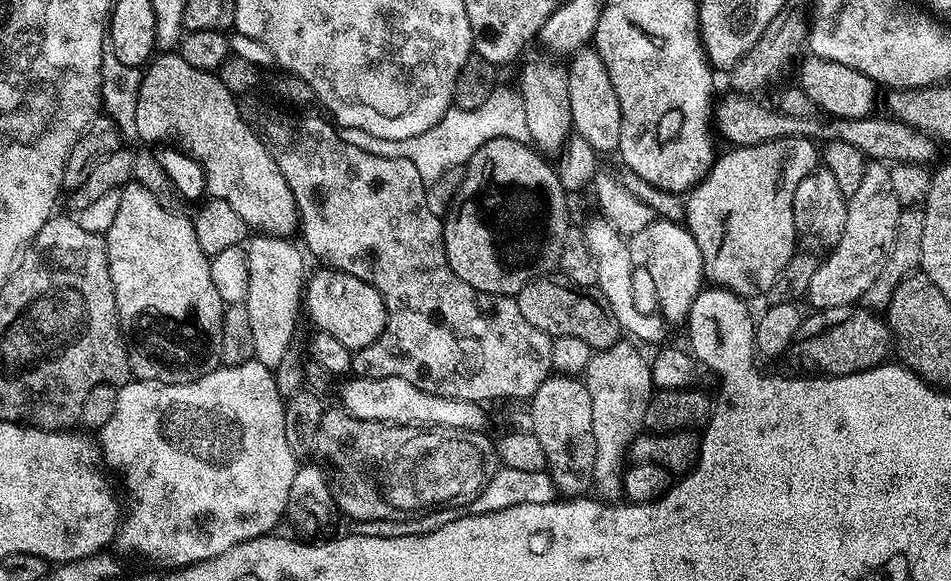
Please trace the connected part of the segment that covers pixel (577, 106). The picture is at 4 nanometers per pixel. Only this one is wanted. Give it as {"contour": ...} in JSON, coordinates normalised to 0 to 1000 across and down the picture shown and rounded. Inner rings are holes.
{"contour":[[[615,79],[596,105],[597,146],[599,148],[599,196],[601,198],[601,219],[605,232],[616,244],[629,263],[647,263],[652,253],[652,232],[654,231],[654,189],[650,182],[650,162],[646,162],[646,148],[641,143],[641,127],[637,127],[637,117],[633,100],[627,91],[626,81]]]}

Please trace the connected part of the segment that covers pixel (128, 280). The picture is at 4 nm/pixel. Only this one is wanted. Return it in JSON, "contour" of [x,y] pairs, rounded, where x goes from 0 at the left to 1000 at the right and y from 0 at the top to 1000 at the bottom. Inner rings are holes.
{"contour":[[[136,313],[126,325],[126,346],[124,348],[124,370],[120,375],[120,389],[111,403],[114,423],[114,456],[116,458],[116,478],[120,492],[120,513],[122,515],[122,539],[126,549],[126,568],[130,575],[130,594],[135,599],[135,621],[139,632],[139,645],[145,654],[158,657],[170,657],[171,661],[190,661],[212,651],[221,644],[227,633],[232,632],[236,611],[233,609],[233,582],[236,580],[236,534],[238,522],[229,506],[222,478],[221,444],[208,423],[208,410],[204,403],[202,379],[197,370],[180,365],[170,356],[166,341],[158,334],[149,318]]]}

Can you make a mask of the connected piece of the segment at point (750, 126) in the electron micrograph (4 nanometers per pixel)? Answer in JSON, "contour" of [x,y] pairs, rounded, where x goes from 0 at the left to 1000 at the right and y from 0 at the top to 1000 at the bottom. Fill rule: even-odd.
{"contour":[[[766,162],[766,167],[762,169],[761,174],[754,177],[751,186],[751,213],[752,219],[755,222],[756,232],[757,227],[759,232],[762,234],[763,239],[767,243],[764,244],[767,250],[773,251],[775,255],[783,255],[784,251],[793,251],[794,248],[804,248],[805,244],[810,244],[811,241],[817,241],[818,238],[831,238],[832,234],[846,234],[849,241],[853,241],[855,244],[870,244],[873,241],[880,241],[881,244],[894,244],[894,251],[899,251],[901,258],[909,267],[914,277],[917,279],[941,279],[943,282],[971,282],[975,284],[977,281],[976,274],[980,269],[980,246],[982,246],[981,236],[978,234],[975,227],[967,227],[966,222],[962,220],[961,217],[954,213],[953,210],[948,210],[947,207],[943,207],[941,203],[935,203],[933,198],[924,200],[924,196],[918,196],[915,200],[909,201],[907,207],[881,207],[878,203],[871,205],[865,203],[863,198],[856,198],[852,203],[839,203],[838,200],[832,200],[831,196],[826,196],[824,191],[821,189],[814,189],[811,193],[810,188],[797,179],[793,169],[783,169],[781,164],[778,162]]]}

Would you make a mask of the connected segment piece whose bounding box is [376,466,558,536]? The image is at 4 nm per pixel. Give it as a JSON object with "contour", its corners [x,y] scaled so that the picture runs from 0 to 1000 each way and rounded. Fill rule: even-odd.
{"contour":[[[529,802],[523,804],[515,830],[492,867],[468,871],[462,878],[434,888],[432,895],[395,895],[395,909],[416,909],[416,923],[447,923],[469,898],[482,893],[483,888],[497,888],[508,881],[518,881],[532,871],[549,871],[550,867],[578,867],[586,859],[585,831],[575,811],[540,809]]]}

